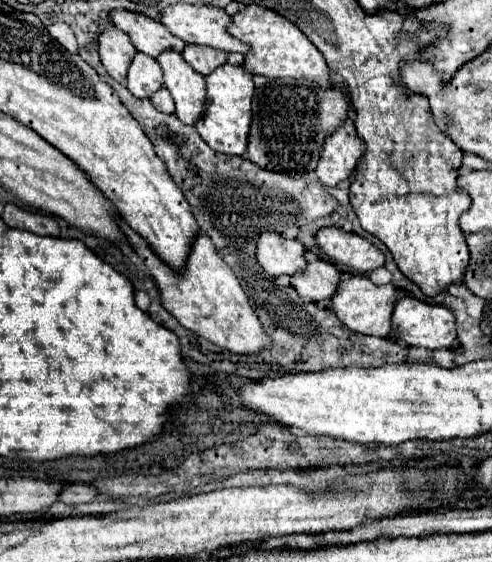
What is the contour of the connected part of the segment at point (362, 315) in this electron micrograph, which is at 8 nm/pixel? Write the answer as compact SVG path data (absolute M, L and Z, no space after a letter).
M344 276L330 300L330 310L348 326L352 332L386 338L390 334L390 316L396 302L396 288L392 284L376 286L366 276Z

